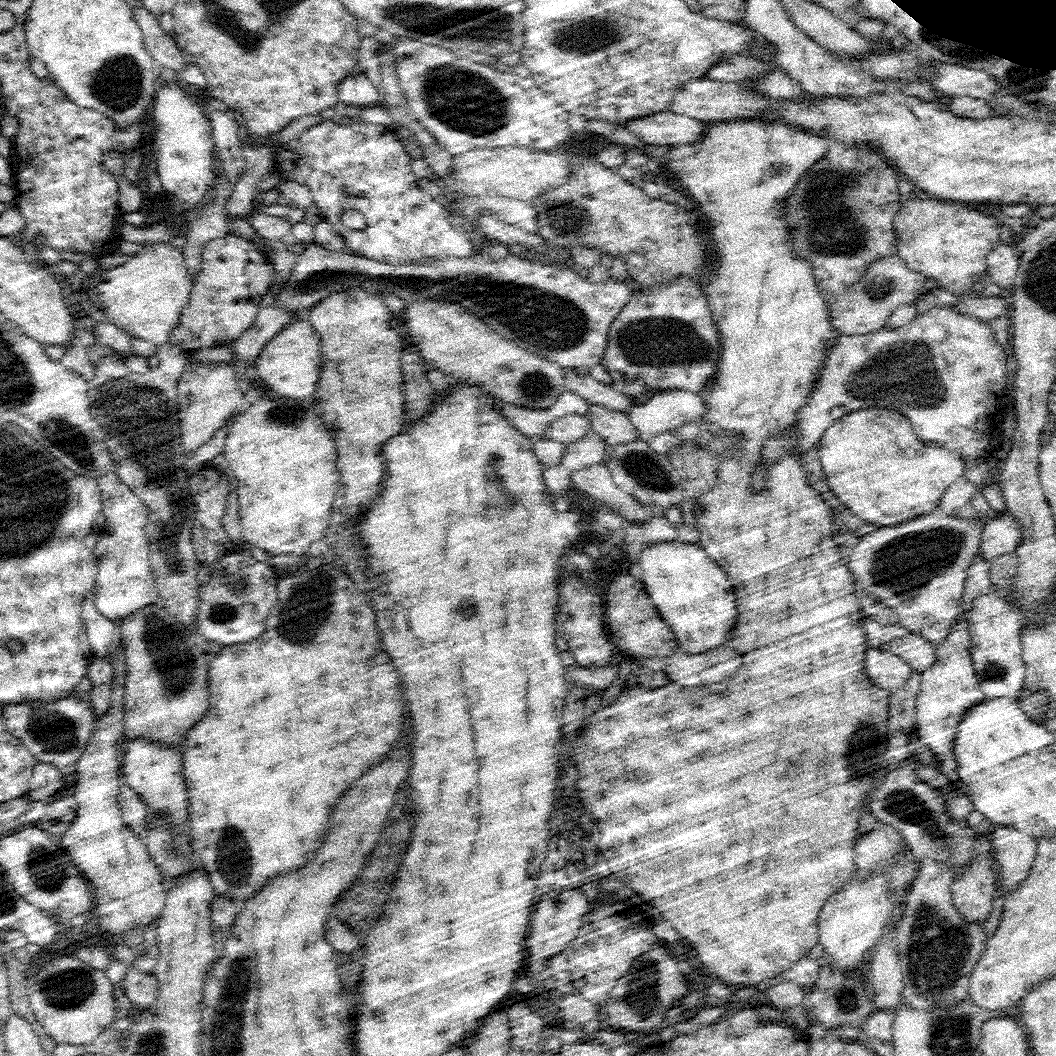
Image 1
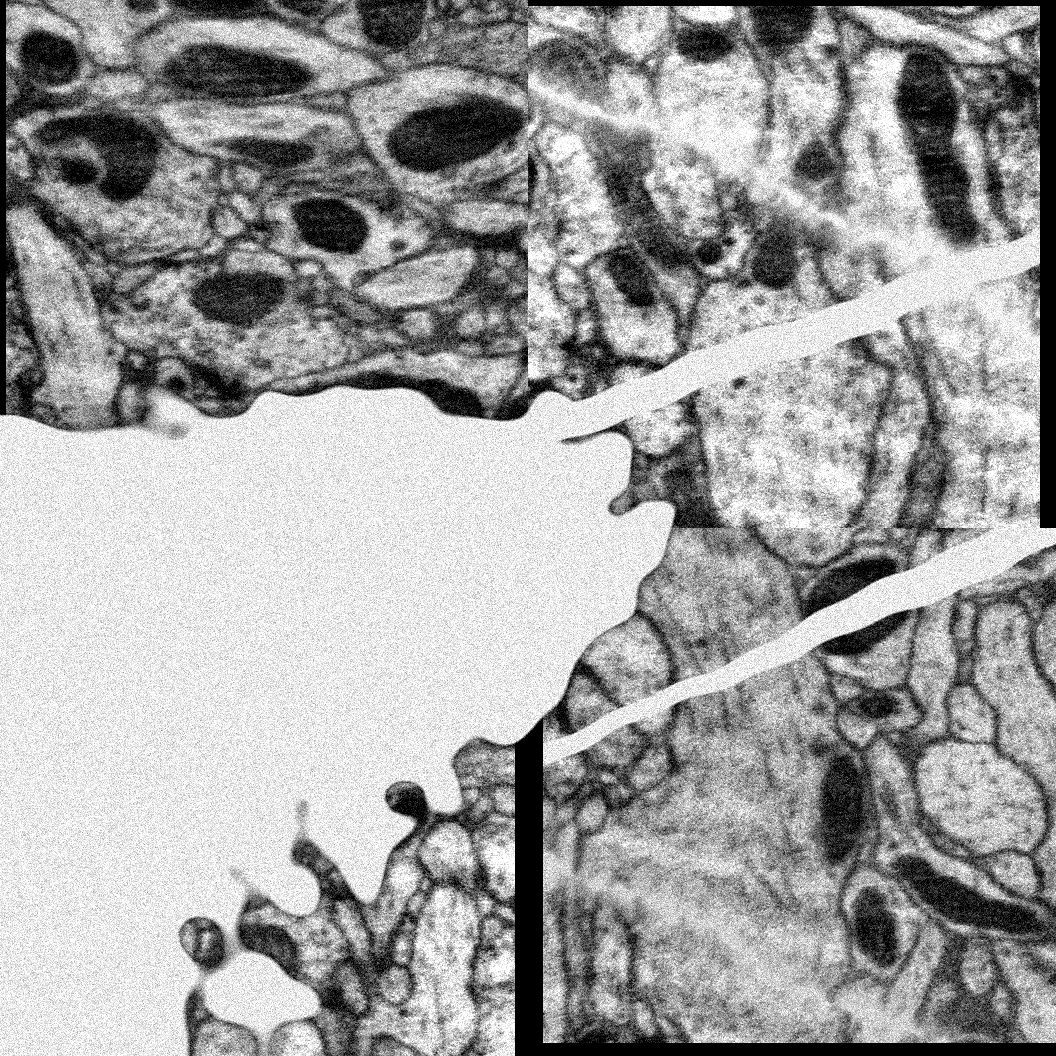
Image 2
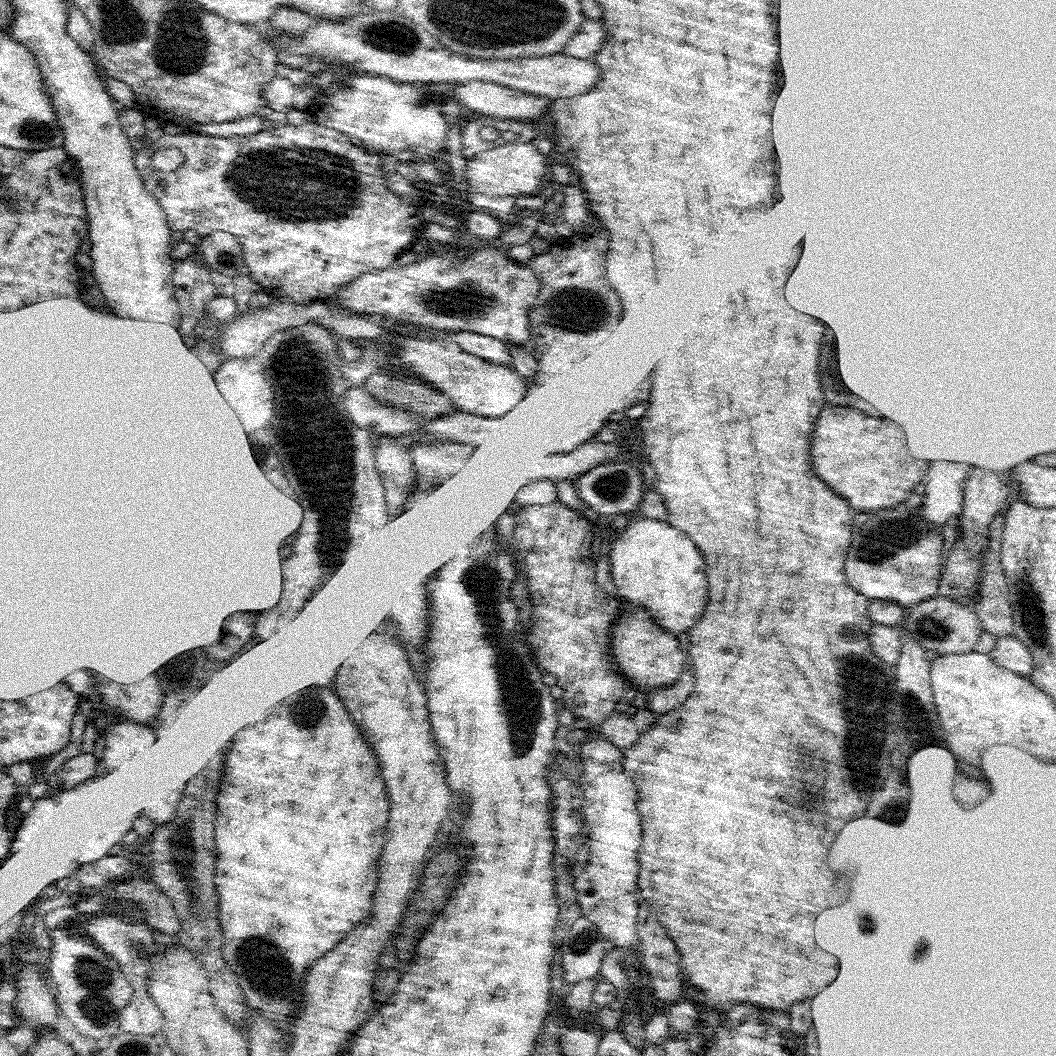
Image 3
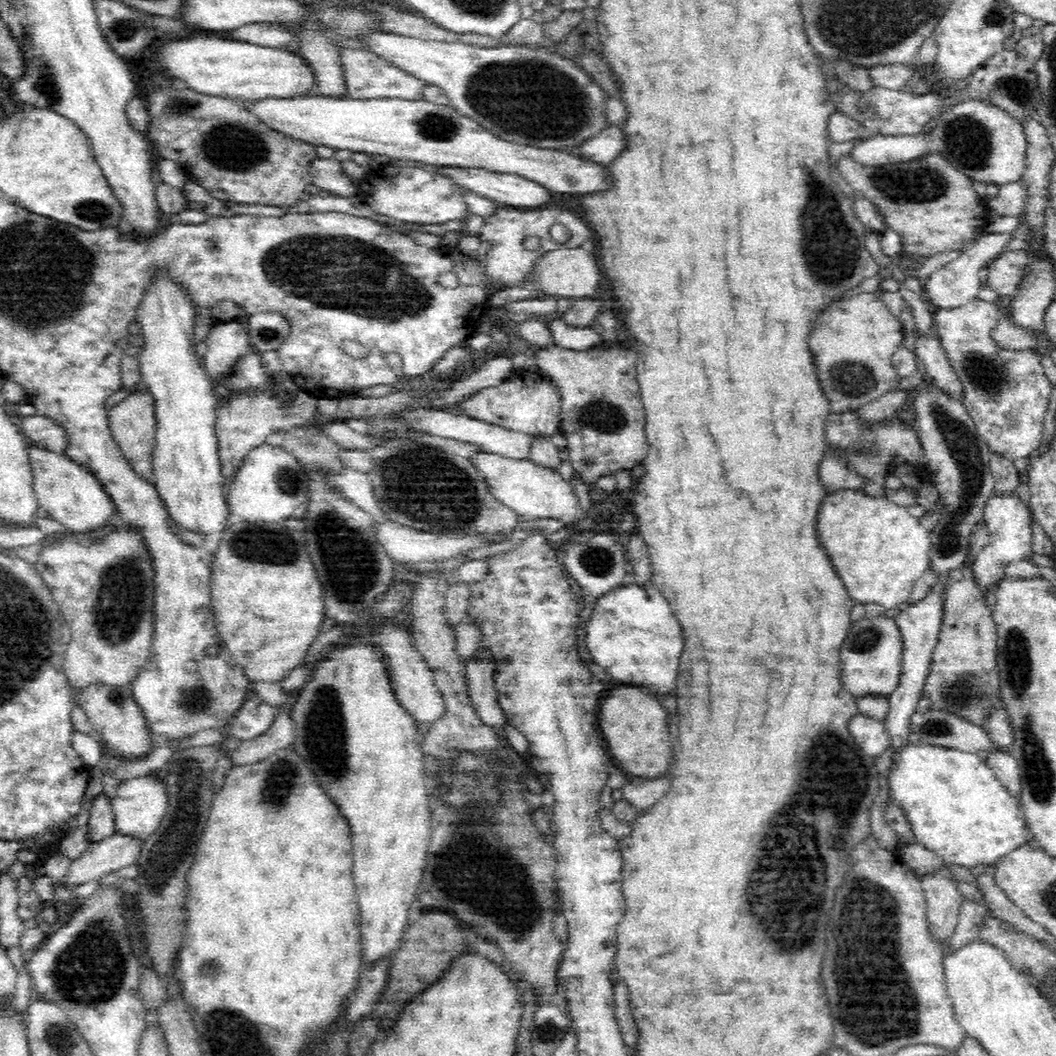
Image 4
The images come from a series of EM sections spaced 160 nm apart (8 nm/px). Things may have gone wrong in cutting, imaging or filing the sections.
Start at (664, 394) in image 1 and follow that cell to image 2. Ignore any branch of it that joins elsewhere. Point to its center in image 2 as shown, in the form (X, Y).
(992, 26)

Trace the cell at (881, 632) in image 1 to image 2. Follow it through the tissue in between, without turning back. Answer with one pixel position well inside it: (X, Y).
(895, 711)

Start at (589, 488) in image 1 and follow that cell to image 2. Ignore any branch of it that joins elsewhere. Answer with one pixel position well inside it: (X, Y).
(888, 25)

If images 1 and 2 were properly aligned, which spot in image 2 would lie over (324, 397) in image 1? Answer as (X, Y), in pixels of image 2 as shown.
(739, 12)

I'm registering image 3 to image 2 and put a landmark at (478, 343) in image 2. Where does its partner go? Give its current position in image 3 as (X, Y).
(523, 240)

